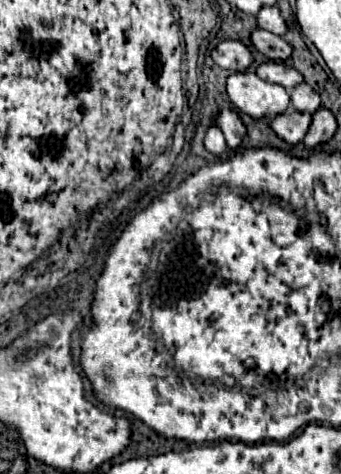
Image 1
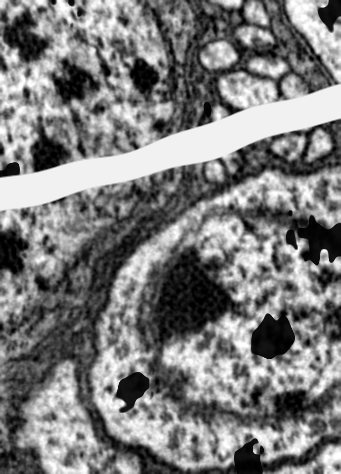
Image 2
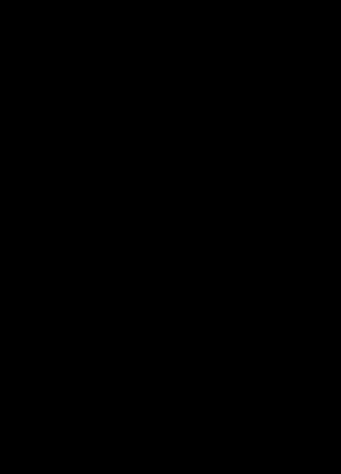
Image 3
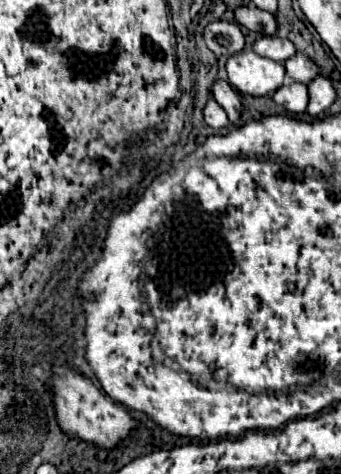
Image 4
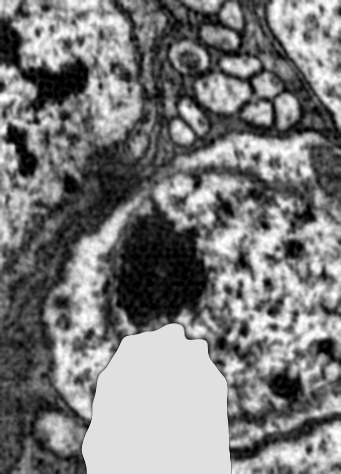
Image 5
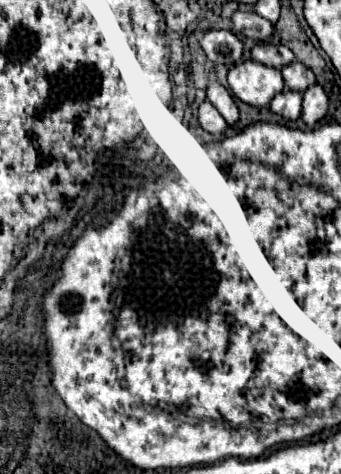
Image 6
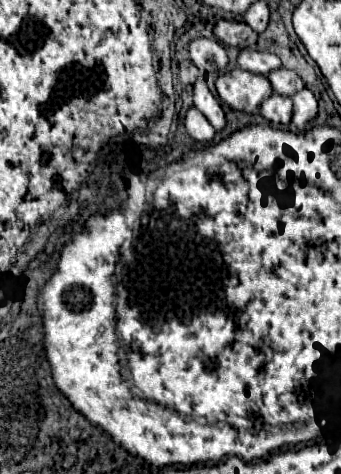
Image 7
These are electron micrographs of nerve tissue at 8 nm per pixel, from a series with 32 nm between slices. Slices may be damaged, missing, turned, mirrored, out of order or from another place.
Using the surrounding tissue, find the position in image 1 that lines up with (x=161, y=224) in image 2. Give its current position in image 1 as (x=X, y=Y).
(x=158, y=193)

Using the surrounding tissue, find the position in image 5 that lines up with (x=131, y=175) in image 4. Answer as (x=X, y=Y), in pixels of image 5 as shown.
(x=101, y=196)

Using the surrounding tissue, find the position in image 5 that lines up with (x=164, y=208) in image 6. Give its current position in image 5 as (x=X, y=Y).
(x=156, y=201)

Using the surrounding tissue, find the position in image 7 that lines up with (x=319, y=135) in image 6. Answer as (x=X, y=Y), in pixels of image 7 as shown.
(x=313, y=140)

